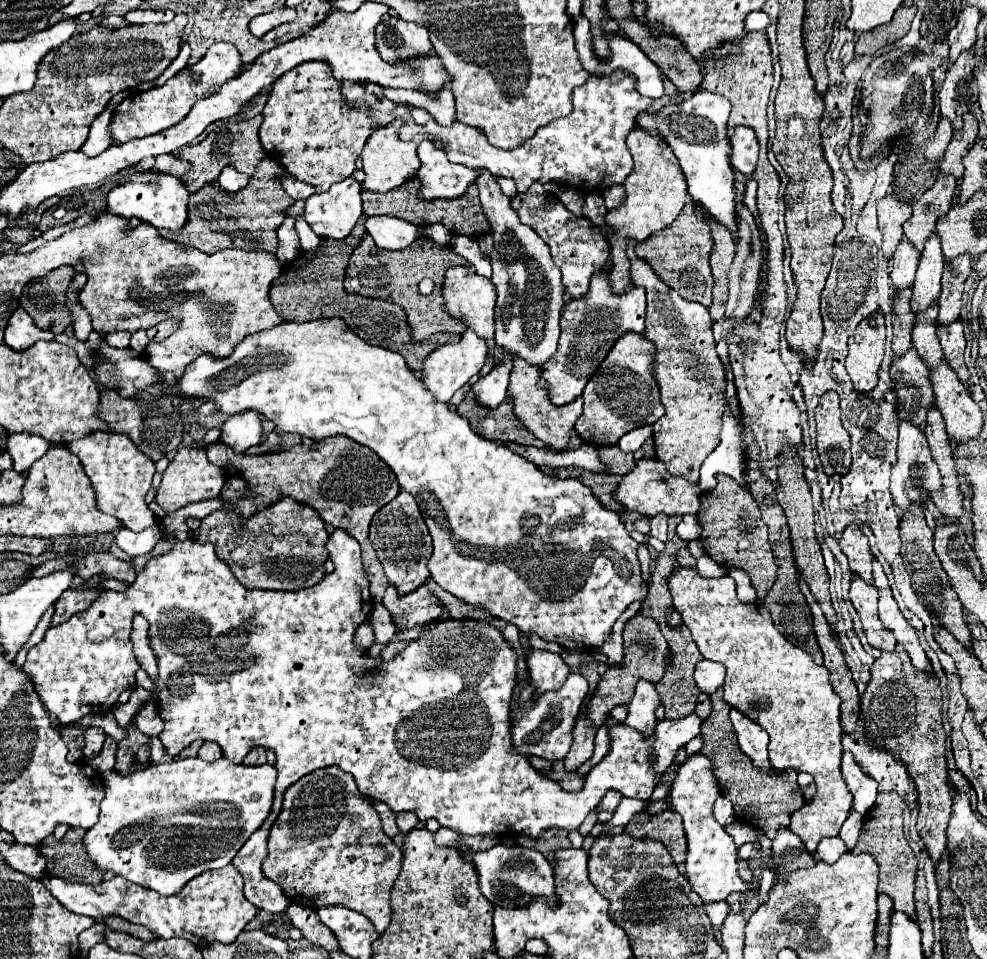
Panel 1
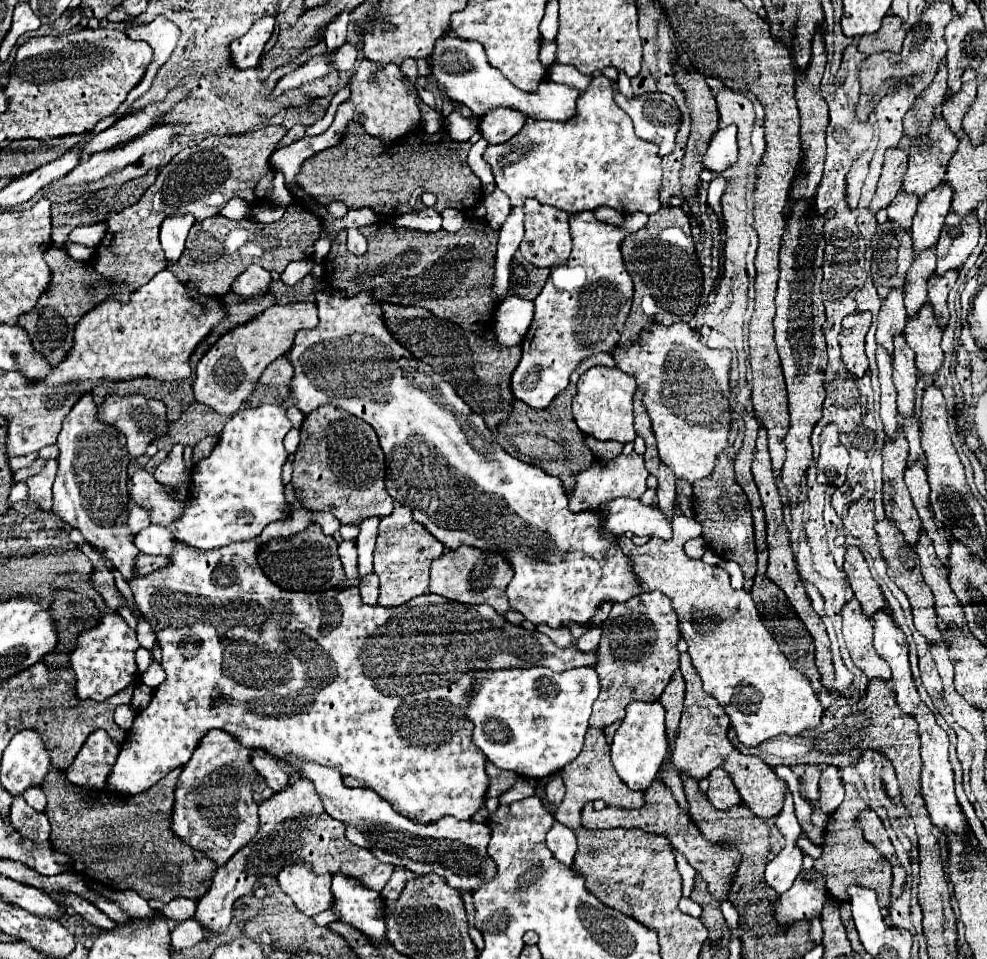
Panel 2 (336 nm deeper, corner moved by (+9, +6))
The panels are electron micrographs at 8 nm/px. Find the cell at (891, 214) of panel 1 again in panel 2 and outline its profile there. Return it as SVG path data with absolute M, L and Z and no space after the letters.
M897 148L887 150L883 172L881 172L881 178L877 184L877 192L875 192L871 206L869 206L873 214L887 208L889 202L899 194L901 182L905 178L905 170L907 170L907 152L897 150Z

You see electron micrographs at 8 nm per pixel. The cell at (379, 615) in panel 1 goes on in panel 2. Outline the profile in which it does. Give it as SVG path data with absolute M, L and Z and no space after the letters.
M395 504L393 514L383 516L379 522L379 536L375 544L375 574L381 580L379 604L401 606L411 598L425 594L429 584L429 566L443 554L443 544L437 542L425 526L411 518L411 510L405 504Z

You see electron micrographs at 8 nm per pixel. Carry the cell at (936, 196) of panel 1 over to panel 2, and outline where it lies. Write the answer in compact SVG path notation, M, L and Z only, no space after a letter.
M937 112L935 120L931 122L931 126L927 130L927 134L919 136L919 138L915 138L911 142L911 148L909 148L909 168L907 168L907 174L905 174L905 180L903 180L903 190L907 194L923 198L929 190L933 190L933 186L939 186L943 182L947 164L949 164L951 156L957 150L957 144L959 142L955 138L955 134L947 128L941 112Z

